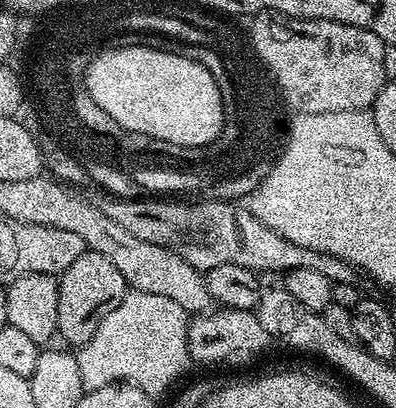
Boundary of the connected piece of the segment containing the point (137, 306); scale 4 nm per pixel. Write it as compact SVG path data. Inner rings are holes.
M129 291L124 300L94 330L94 338L86 342L75 353L78 362L78 370L82 374L82 382L87 385L105 385L107 383L123 382L142 386L150 392L159 392L160 388L166 392L187 368L190 368L188 354L188 322L189 317L179 310L167 312L165 305L157 300L154 294L145 292Z

